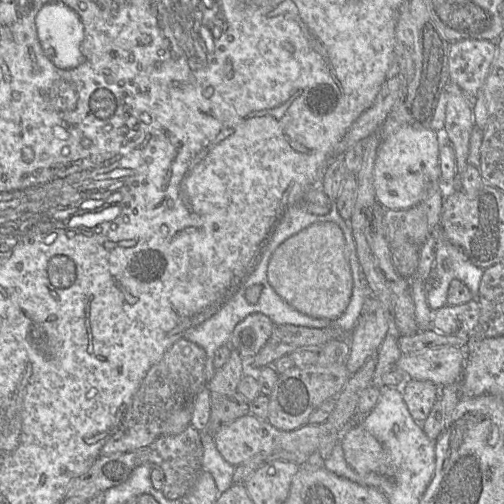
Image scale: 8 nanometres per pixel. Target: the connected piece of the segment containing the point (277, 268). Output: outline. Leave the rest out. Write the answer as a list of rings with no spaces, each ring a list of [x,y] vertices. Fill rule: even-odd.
[[[317,222],[285,240],[271,255],[267,279],[297,311],[314,318],[340,317],[350,302],[354,284],[340,227],[334,222]]]

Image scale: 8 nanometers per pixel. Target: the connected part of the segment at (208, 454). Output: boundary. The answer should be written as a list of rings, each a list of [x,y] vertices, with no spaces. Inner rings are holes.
[[[202,431],[201,441],[203,445],[202,470],[212,475],[217,491],[221,494],[232,485],[235,467],[222,458],[216,449],[211,431]]]

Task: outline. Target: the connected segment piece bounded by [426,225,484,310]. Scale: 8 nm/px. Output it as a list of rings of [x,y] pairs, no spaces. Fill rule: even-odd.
[[[441,226],[433,229],[436,240],[434,268],[426,280],[426,300],[432,310],[447,305],[447,291],[452,280],[462,281],[477,296],[484,269],[472,264],[463,252],[444,235]]]

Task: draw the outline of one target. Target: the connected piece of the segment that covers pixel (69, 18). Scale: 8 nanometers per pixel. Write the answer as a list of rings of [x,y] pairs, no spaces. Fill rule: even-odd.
[[[63,3],[46,4],[36,15],[35,30],[42,52],[56,67],[73,69],[82,62],[83,24],[73,9]]]

